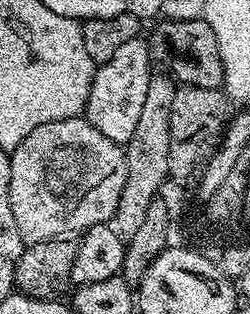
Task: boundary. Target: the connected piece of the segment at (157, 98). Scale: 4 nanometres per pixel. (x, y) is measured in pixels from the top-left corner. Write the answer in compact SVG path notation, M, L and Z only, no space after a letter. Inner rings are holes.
M169 75L151 76L148 83L148 96L144 99L144 107L140 111L140 119L136 122L136 131L132 131L132 139L126 142L126 178L120 191L120 201L116 203L116 211L110 216L109 224L116 235L124 242L130 241L132 235L140 228L148 207L159 196L162 184L167 183L170 176L168 165L169 119L172 112L172 99L176 90L176 82Z

